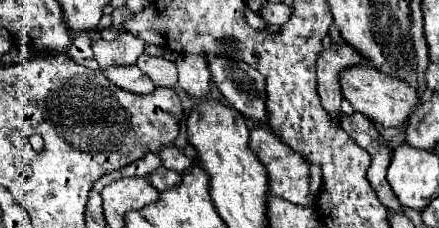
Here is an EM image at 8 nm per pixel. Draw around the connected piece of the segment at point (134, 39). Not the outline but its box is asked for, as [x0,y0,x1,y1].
[91,30,147,68]

